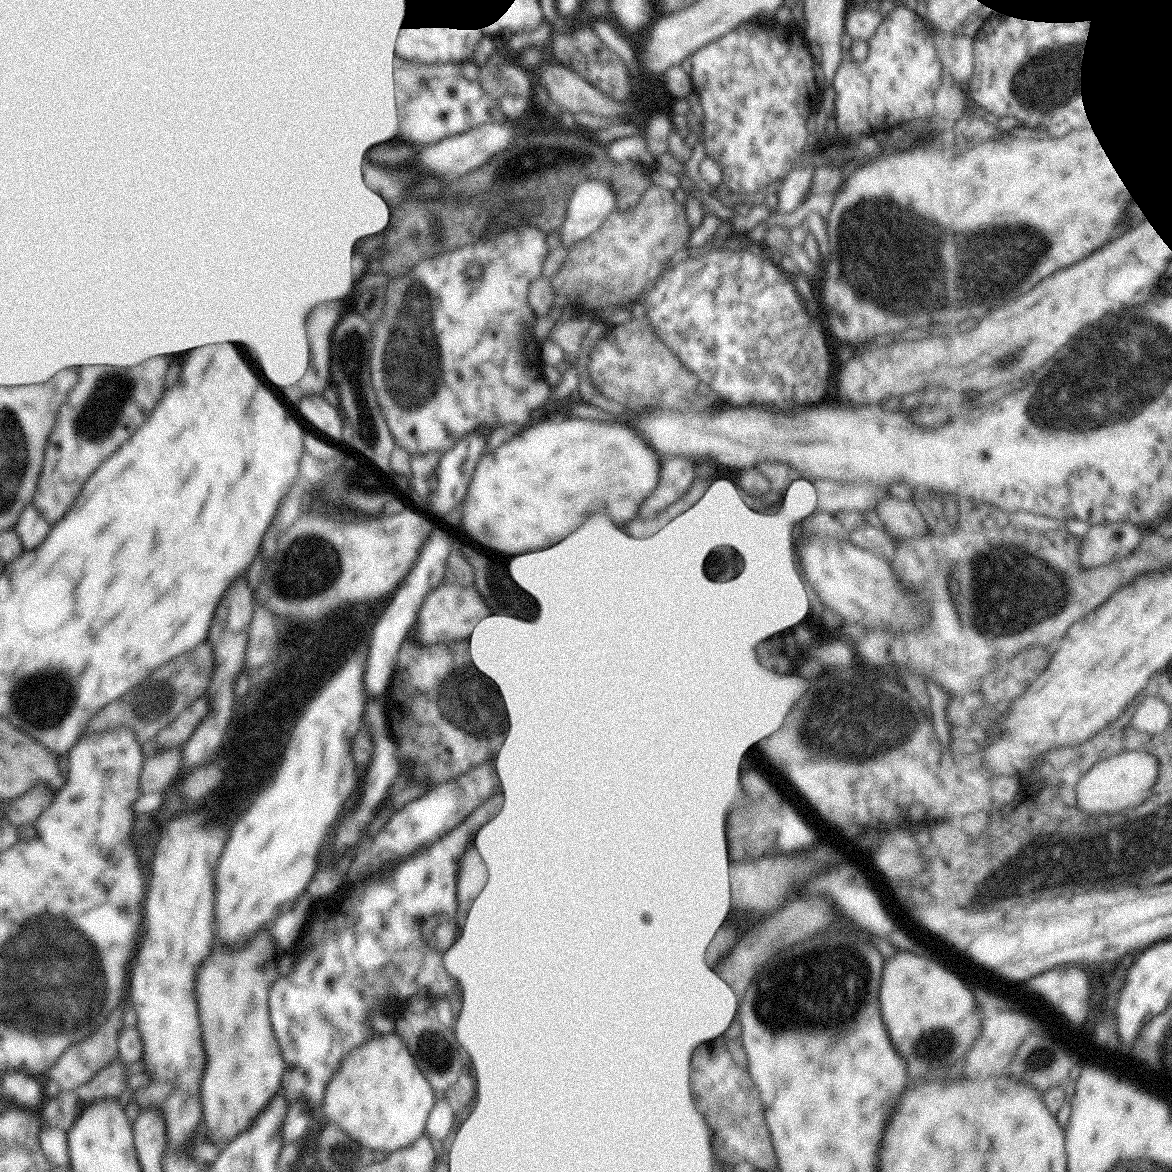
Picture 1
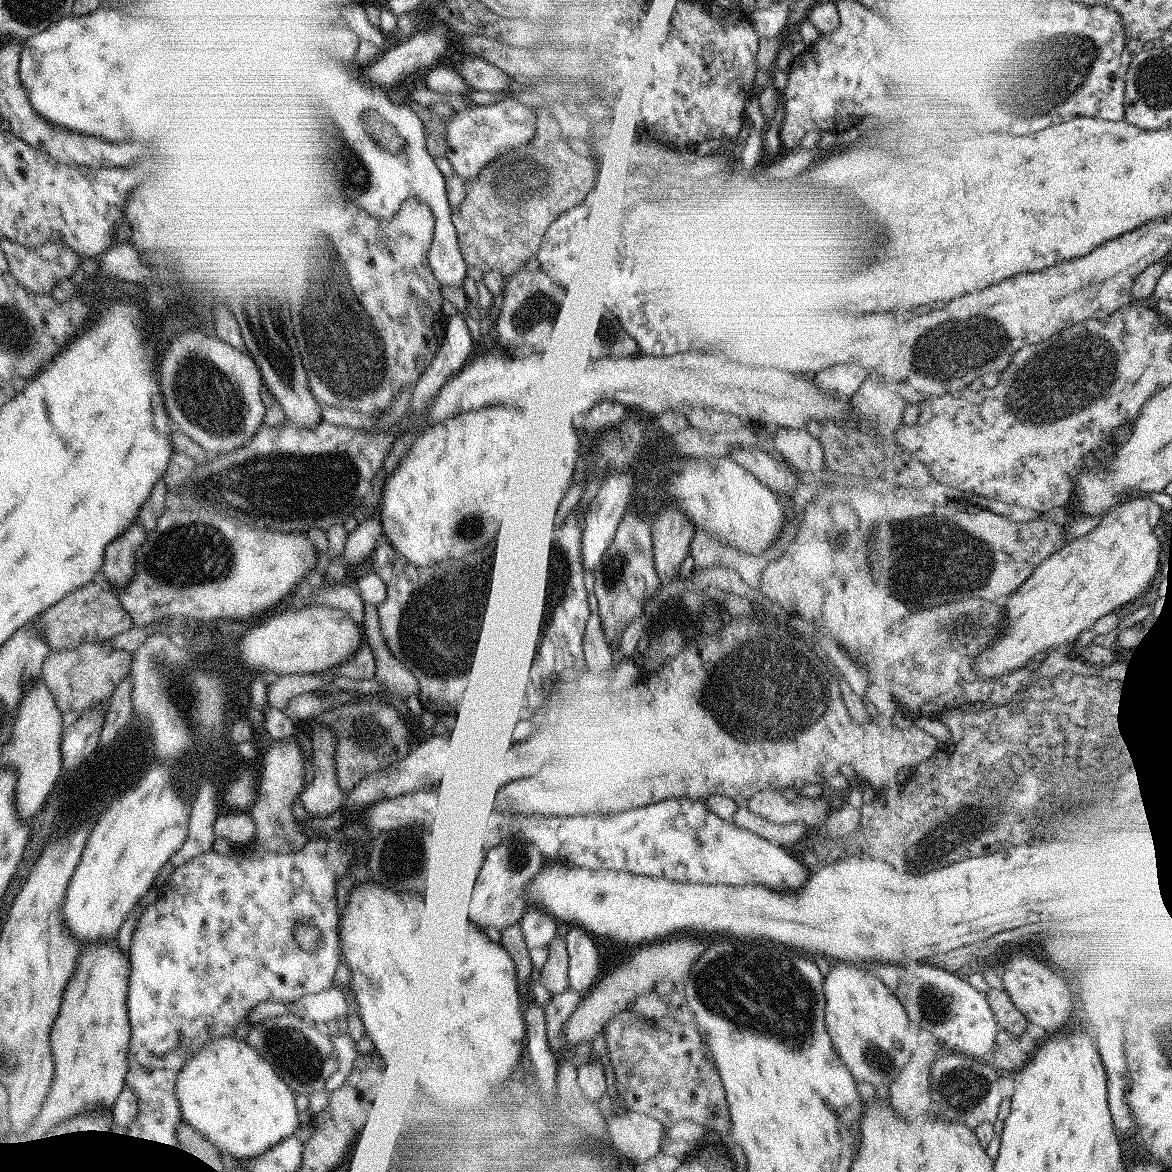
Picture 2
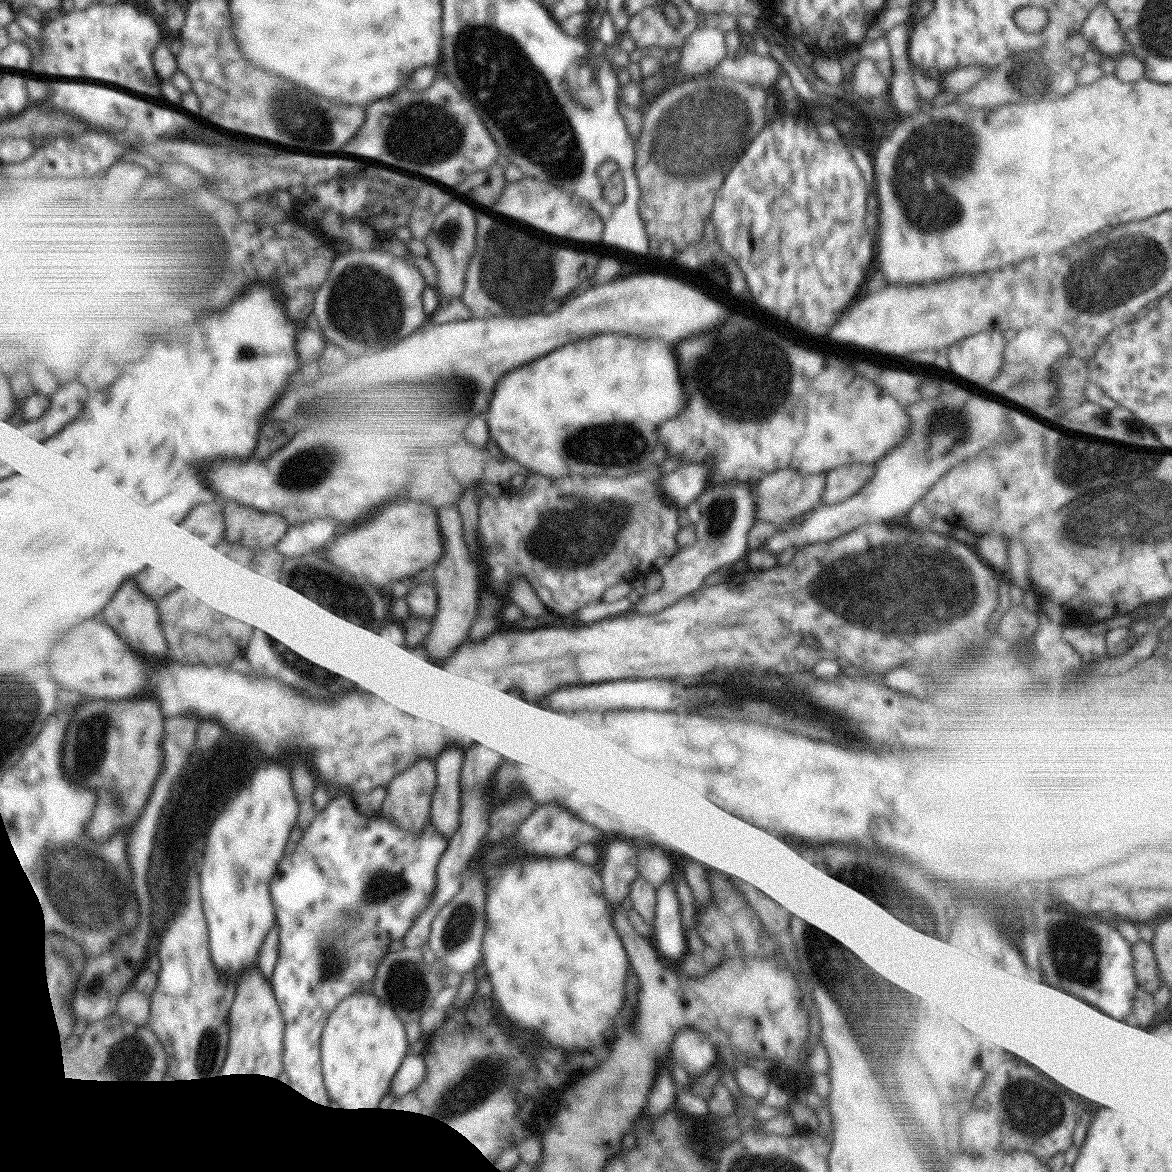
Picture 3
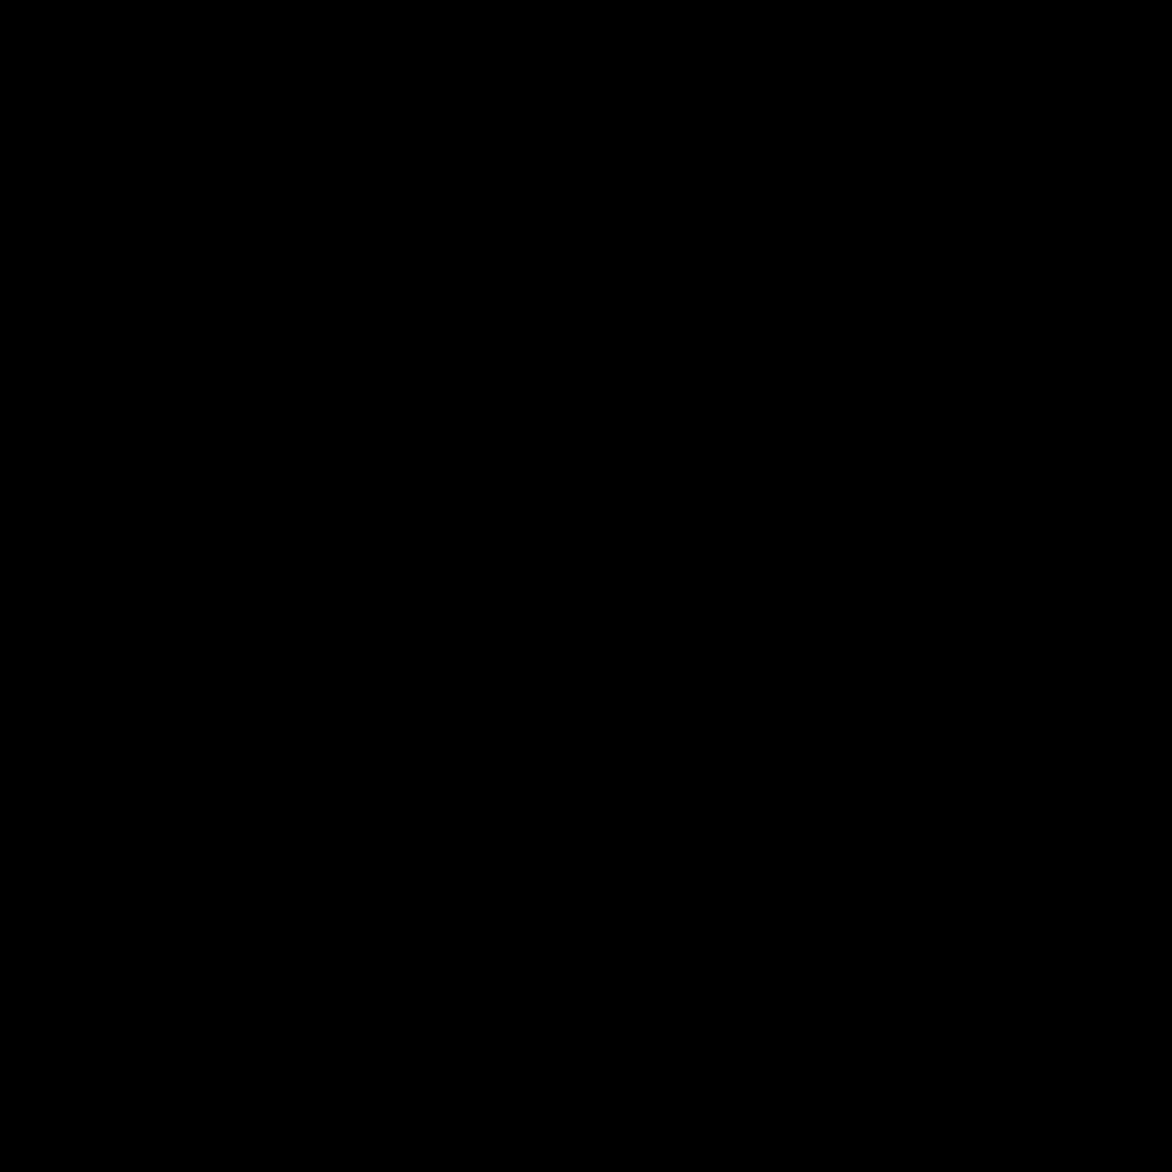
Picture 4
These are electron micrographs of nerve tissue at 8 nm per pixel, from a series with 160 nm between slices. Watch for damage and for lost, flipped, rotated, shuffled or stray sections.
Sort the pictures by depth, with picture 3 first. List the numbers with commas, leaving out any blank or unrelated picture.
3, 2, 1

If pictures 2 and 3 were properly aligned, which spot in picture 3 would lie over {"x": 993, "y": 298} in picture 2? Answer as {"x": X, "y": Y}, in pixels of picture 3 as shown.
{"x": 1138, "y": 228}

